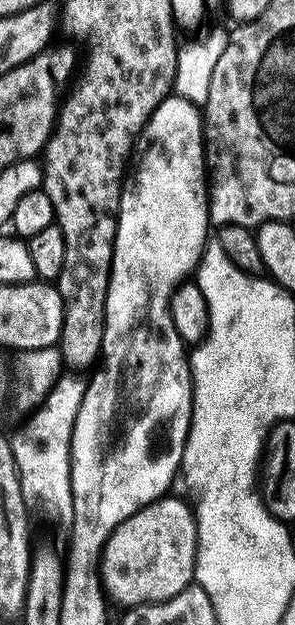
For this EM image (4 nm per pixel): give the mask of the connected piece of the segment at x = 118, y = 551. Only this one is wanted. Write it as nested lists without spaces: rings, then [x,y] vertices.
[[[163,497],[144,505],[132,517],[128,517],[108,537],[102,550],[100,574],[102,590],[111,604],[119,603],[119,608],[138,607],[141,603],[159,603],[176,597],[185,587],[194,583],[194,558],[198,552],[198,524],[192,507],[182,499]]]

